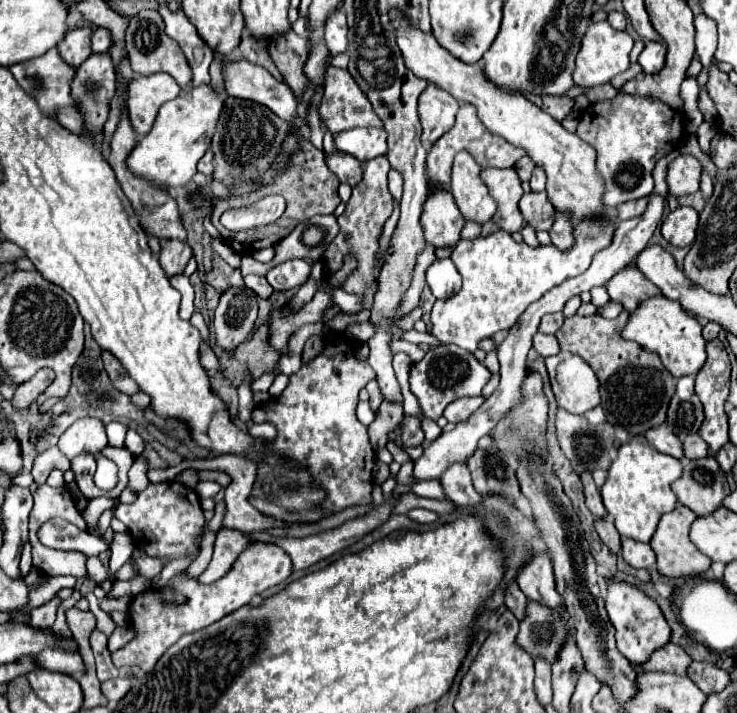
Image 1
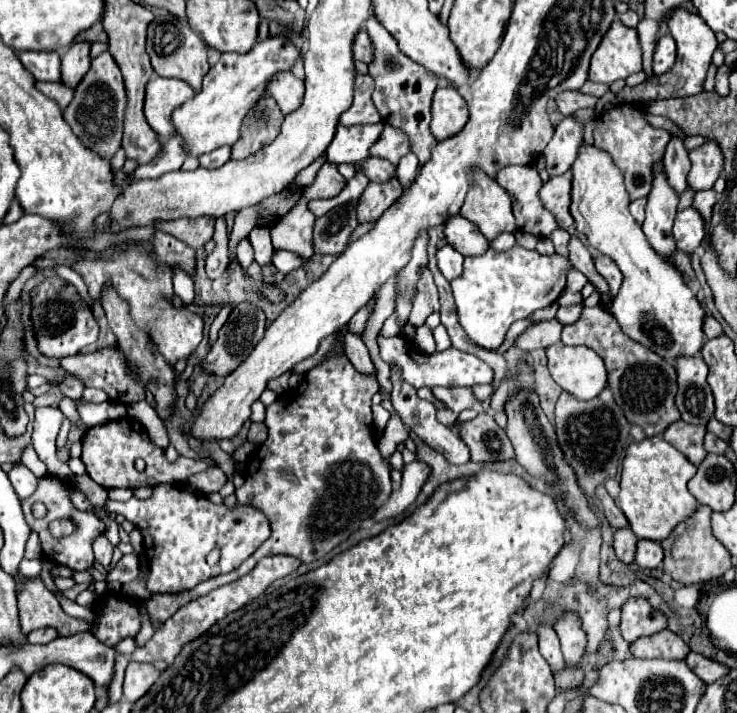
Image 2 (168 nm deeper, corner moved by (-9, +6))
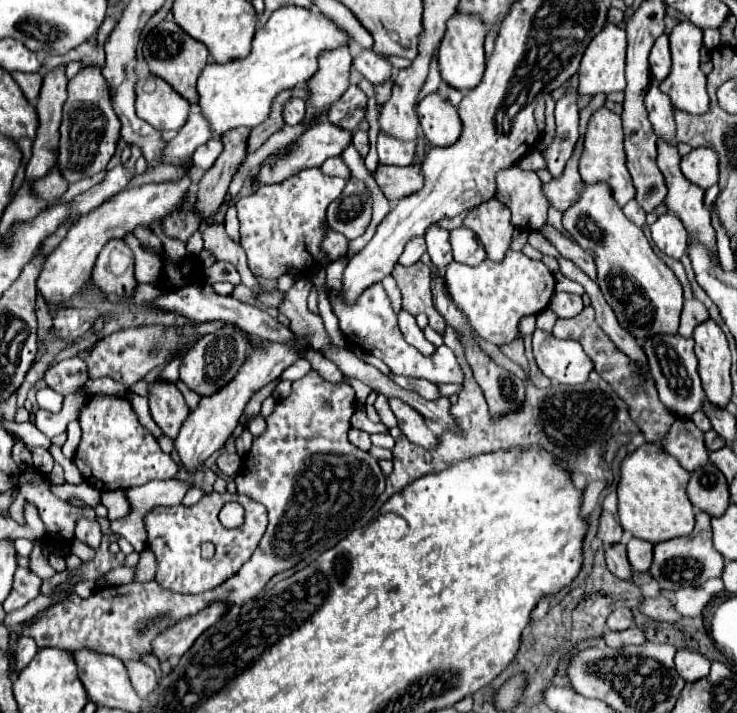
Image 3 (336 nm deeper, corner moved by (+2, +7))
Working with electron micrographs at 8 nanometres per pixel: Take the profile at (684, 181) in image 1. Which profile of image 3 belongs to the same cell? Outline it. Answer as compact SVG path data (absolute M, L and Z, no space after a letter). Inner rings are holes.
M694 148L688 156L682 158L680 170L688 182L706 190L718 182L718 156L710 148Z

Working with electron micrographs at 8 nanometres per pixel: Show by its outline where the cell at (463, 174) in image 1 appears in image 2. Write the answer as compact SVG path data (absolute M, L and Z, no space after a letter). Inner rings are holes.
M483 171L473 173L475 187L471 189L471 195L467 195L465 205L461 207L461 215L475 223L487 241L493 241L503 231L513 233L517 227L511 213L511 197L503 191L503 187L497 185L497 181L487 179Z

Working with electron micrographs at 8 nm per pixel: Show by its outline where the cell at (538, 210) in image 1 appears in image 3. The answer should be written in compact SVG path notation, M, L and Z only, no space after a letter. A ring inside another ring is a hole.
M584 138L578 140L578 144L574 148L574 154L566 162L566 168L564 168L562 176L552 178L550 182L542 184L544 196L548 196L550 206L556 208L556 210L566 210L578 198L578 192L582 190L582 178L580 178L580 172L578 172L578 160L580 160L582 150L584 150L582 142L584 142Z

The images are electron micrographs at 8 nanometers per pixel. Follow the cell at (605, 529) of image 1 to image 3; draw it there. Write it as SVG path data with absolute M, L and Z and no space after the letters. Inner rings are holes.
M620 542L616 546L606 546L606 564L608 564L608 570L622 580L632 576L632 568L626 558L626 546Z

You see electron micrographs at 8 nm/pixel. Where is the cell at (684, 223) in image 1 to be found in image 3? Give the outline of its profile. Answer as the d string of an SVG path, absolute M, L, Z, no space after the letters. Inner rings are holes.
M672 212L660 216L652 226L652 240L654 244L668 256L680 260L680 256L684 254L684 248L688 244L688 236L686 230L680 222L680 218Z

